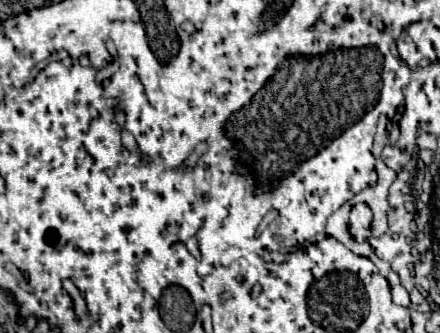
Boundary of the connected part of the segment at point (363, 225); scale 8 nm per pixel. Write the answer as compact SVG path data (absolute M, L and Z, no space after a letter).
M366 203L352 206L349 214L348 231L356 240L367 240L370 235L372 211Z

